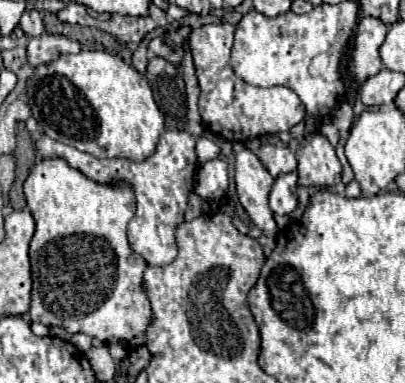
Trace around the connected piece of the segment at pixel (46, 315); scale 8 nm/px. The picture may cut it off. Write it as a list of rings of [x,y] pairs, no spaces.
[[[42,159],[32,167],[24,181],[24,197],[36,221],[36,233],[30,241],[32,265],[32,299],[30,319],[48,327],[62,327],[70,335],[86,333],[100,339],[104,345],[118,343],[126,349],[136,349],[146,343],[146,327],[150,323],[150,303],[144,291],[146,261],[130,249],[126,225],[136,211],[134,193],[124,183],[100,185],[72,169],[64,159]]]

